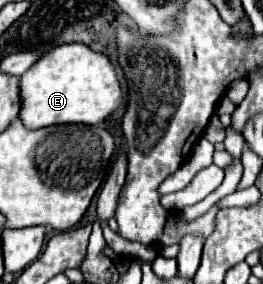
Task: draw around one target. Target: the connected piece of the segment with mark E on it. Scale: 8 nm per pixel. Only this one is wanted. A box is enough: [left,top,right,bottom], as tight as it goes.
[18,44,124,130]

